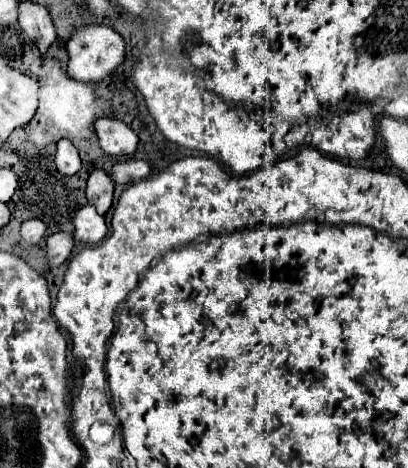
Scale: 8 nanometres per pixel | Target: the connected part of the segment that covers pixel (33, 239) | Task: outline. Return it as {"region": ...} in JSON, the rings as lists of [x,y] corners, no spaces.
{"region":[[[37,218],[25,220],[25,222],[21,224],[21,236],[23,236],[23,240],[29,242],[29,244],[39,244],[41,238],[45,236],[45,224],[43,224],[41,220],[37,220]]]}

